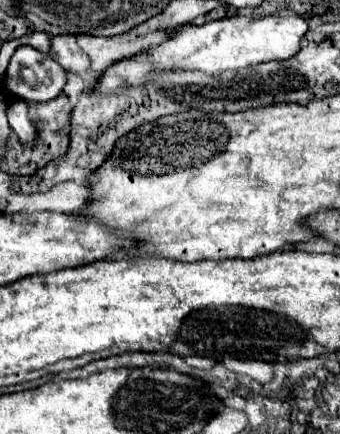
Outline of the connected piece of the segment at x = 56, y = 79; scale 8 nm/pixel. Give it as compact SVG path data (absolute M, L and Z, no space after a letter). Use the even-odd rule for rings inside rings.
M18 46L6 70L6 94L40 102L56 98L66 84L64 68L50 56L40 54L32 46Z

